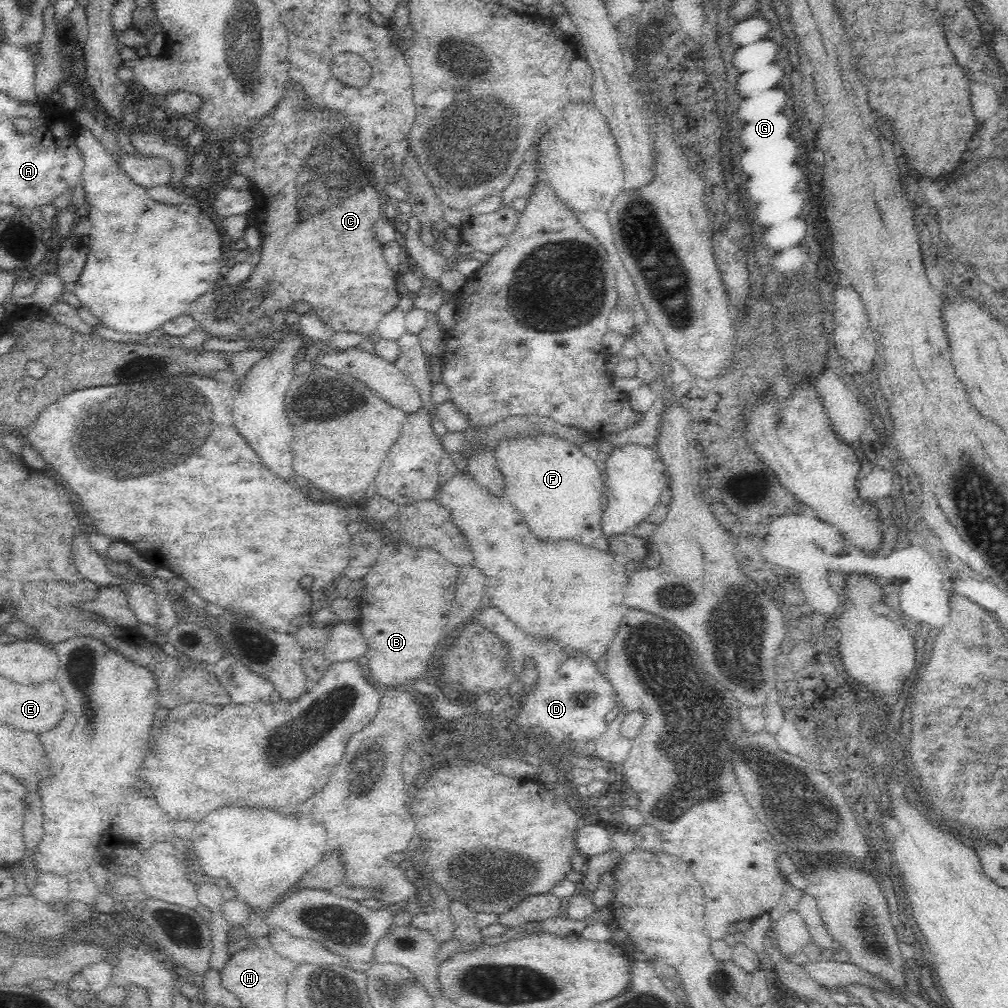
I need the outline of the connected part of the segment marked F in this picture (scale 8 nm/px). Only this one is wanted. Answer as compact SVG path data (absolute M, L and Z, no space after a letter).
M556 436L502 439L495 446L496 463L505 482L504 500L510 500L538 540L576 540L592 544L603 536L604 475L582 450Z

